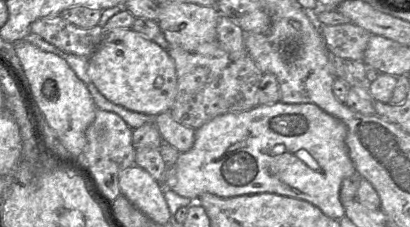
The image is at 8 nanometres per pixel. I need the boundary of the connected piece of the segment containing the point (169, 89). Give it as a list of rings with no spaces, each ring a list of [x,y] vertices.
[[[132,28],[106,31],[103,40],[88,59],[87,74],[109,101],[150,116],[169,111],[177,95],[176,68],[168,50]]]

